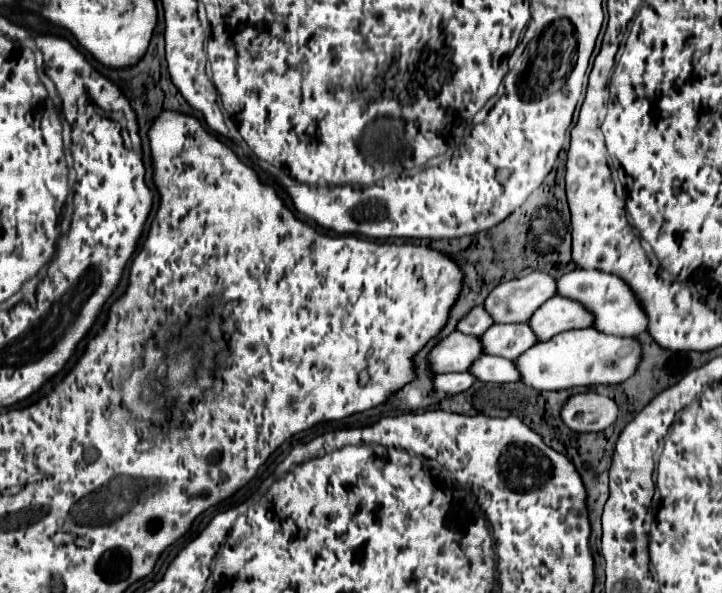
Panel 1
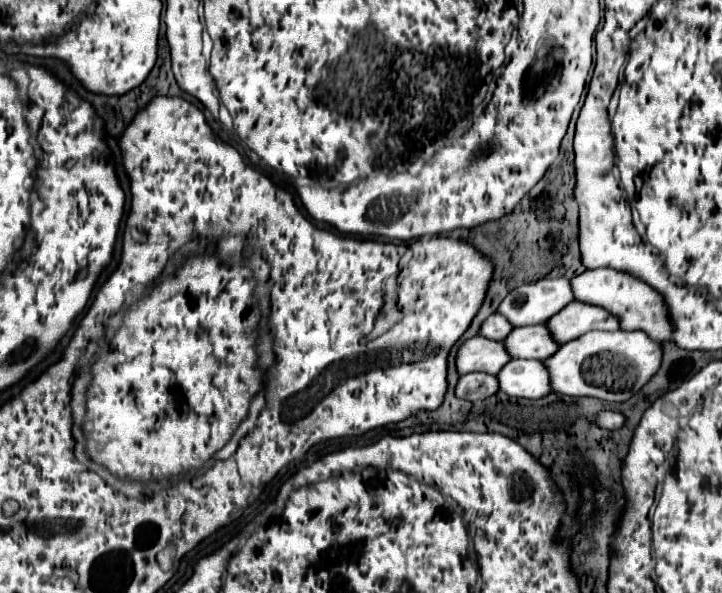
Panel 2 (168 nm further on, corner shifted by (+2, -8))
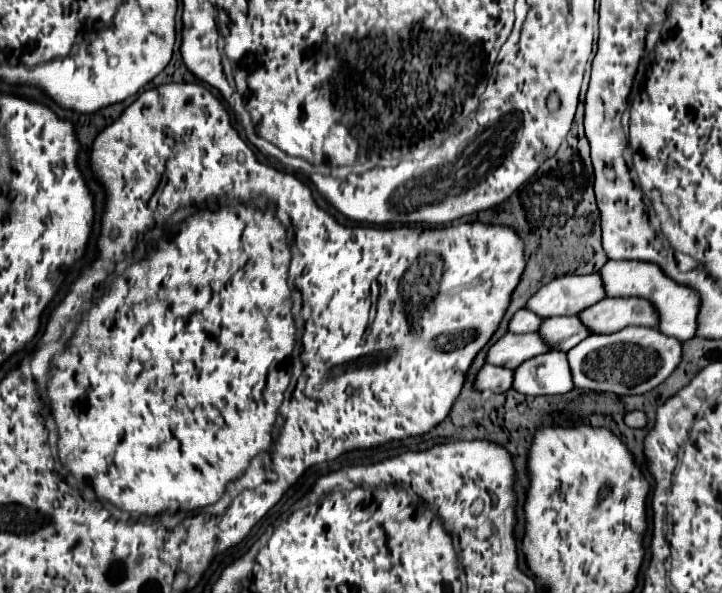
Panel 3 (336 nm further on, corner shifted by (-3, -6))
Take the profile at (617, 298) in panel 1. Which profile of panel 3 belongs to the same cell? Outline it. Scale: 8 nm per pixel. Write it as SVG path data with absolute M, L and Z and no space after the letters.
M608 260L606 266L600 270L604 288L608 296L640 296L652 300L652 304L660 312L660 330L668 336L686 342L696 336L698 330L698 312L700 312L700 294L684 284L678 284L670 276L666 276L660 266L652 262L640 260Z

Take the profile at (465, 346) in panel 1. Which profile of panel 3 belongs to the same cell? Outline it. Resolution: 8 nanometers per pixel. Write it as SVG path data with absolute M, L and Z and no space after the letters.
M508 332L502 336L488 352L488 362L494 366L504 368L518 368L522 362L540 356L544 352L550 352L552 348L540 338L538 332L534 334L512 334Z

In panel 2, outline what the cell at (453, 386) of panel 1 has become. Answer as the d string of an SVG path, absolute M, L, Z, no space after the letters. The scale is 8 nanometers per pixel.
M471 372L471 374L463 374L457 380L455 396L469 402L477 402L493 396L497 390L499 390L499 384L495 376L485 372Z

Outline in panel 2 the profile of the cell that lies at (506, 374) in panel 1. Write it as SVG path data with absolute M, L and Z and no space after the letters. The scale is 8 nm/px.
M509 360L497 374L499 390L515 398L541 398L549 394L549 374L539 360Z

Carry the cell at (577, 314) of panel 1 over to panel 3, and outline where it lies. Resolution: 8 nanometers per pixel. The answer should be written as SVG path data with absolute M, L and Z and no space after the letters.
M604 298L580 314L580 320L584 322L584 326L588 326L592 332L600 332L600 334L612 334L612 332L618 332L632 324L658 328L658 318L660 316L658 316L658 310L654 308L654 304L644 298Z

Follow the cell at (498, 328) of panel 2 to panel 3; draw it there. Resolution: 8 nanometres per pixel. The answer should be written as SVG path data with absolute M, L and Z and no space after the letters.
M518 310L514 318L510 320L510 332L514 334L526 334L526 332L538 332L540 324L544 320L538 314L532 314L532 310Z

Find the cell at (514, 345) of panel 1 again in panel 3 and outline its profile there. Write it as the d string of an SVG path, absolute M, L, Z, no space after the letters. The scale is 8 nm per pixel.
M560 316L560 318L548 318L540 326L540 336L554 348L568 352L576 344L580 344L584 338L588 338L592 332L580 322L578 316Z

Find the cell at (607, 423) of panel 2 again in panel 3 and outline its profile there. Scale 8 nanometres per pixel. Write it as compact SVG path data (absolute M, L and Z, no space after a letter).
M628 412L624 422L630 426L630 428L644 428L646 426L646 414L644 412Z

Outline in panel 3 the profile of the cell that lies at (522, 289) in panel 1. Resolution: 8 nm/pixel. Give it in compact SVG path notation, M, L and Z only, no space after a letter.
M598 272L586 276L560 276L542 286L526 304L528 310L542 318L572 316L594 306L606 296Z

